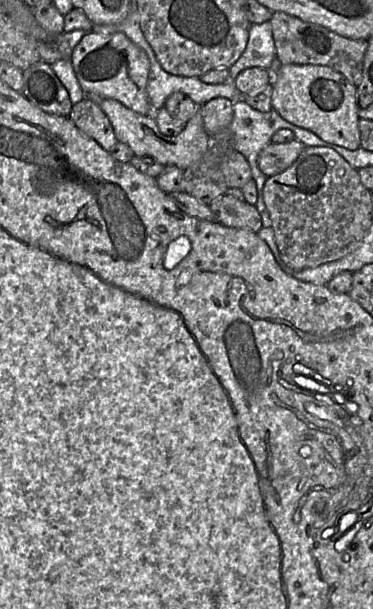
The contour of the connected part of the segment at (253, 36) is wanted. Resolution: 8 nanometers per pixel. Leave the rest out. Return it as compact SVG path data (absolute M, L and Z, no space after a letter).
M270 21L251 24L246 48L240 58L229 67L229 82L233 82L237 75L248 68L260 67L269 69L276 58L276 46L273 39Z

